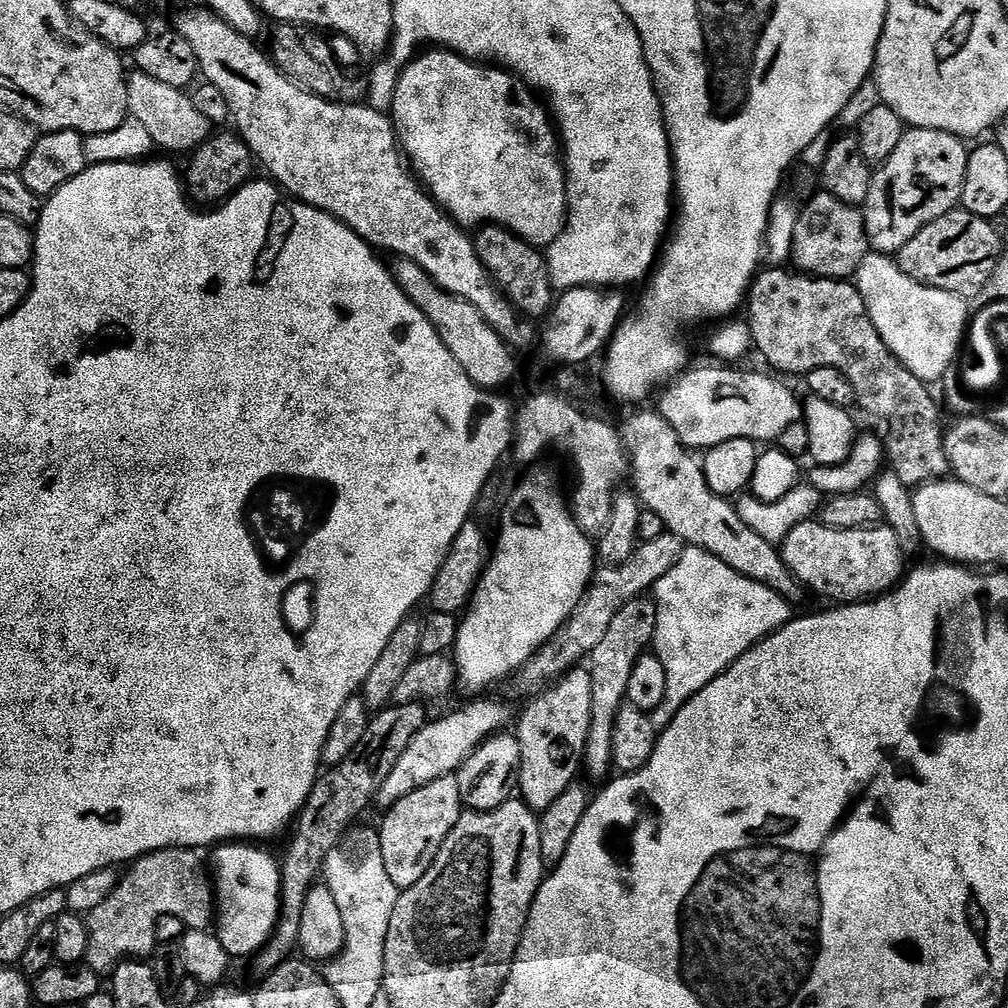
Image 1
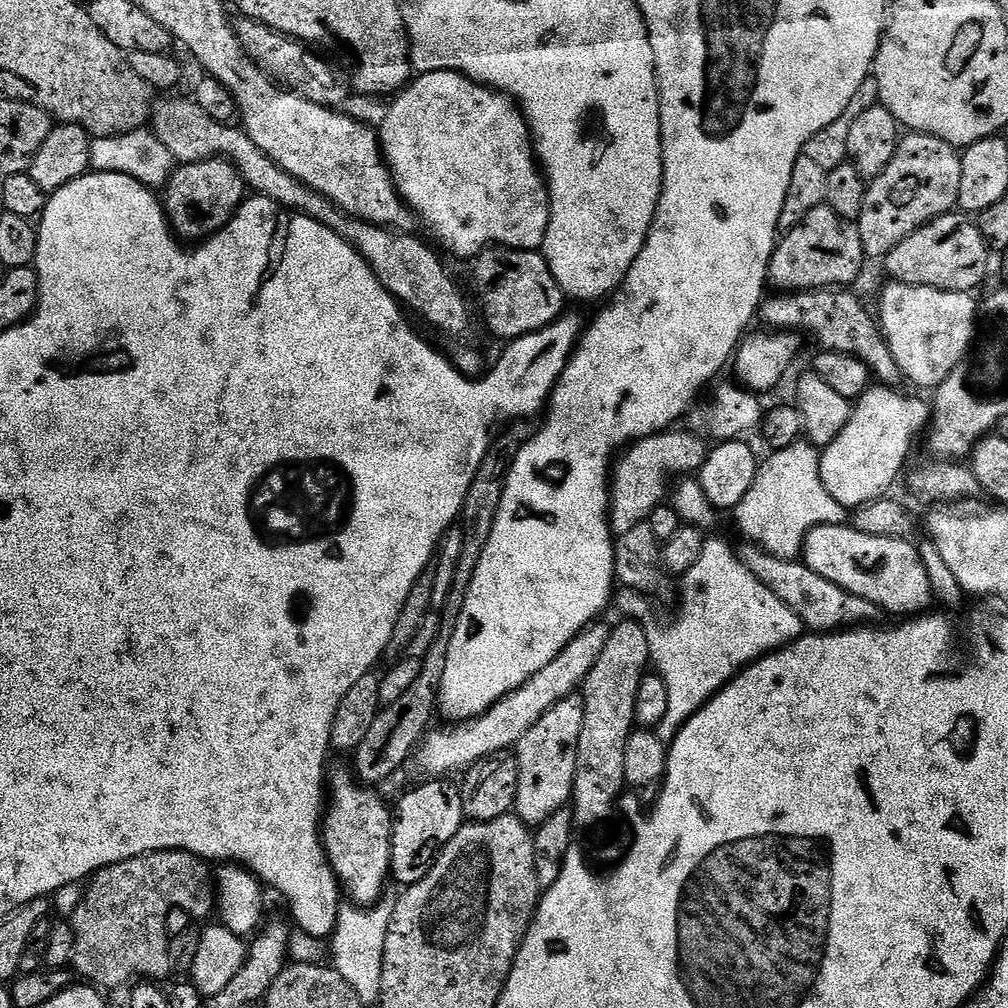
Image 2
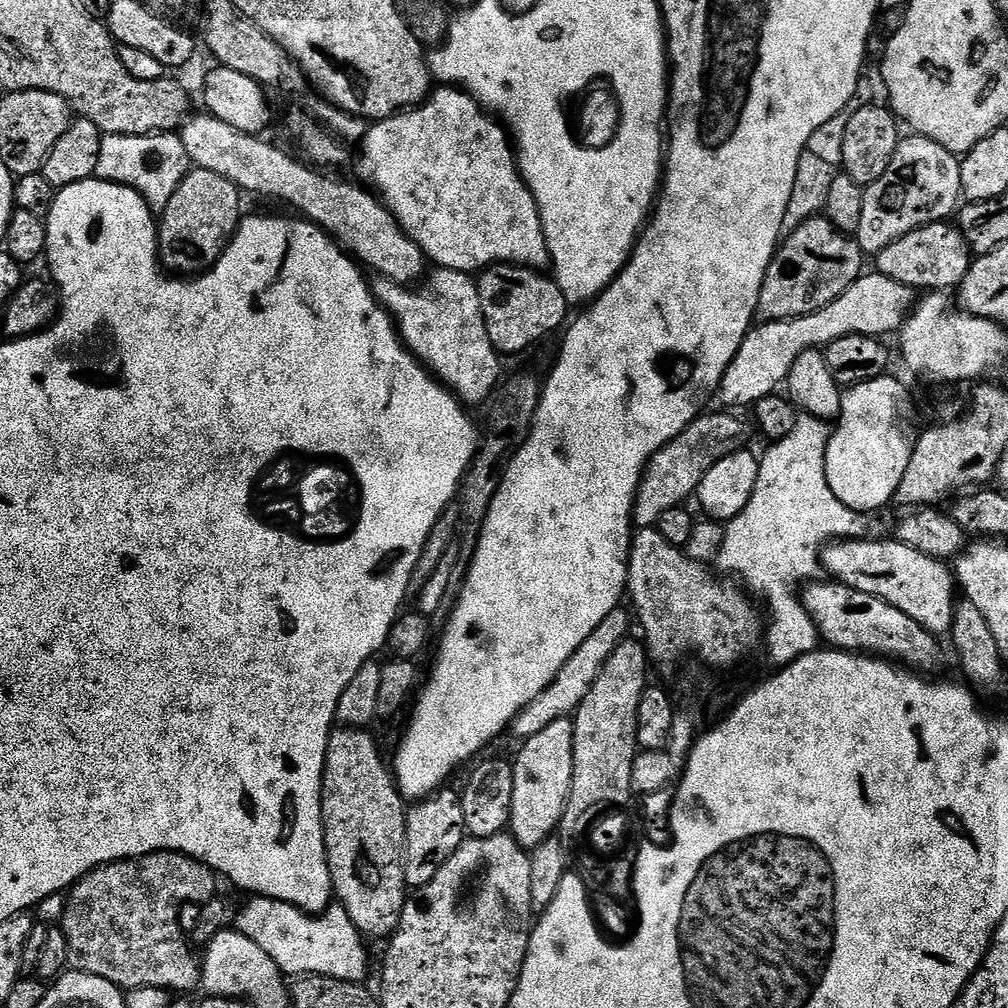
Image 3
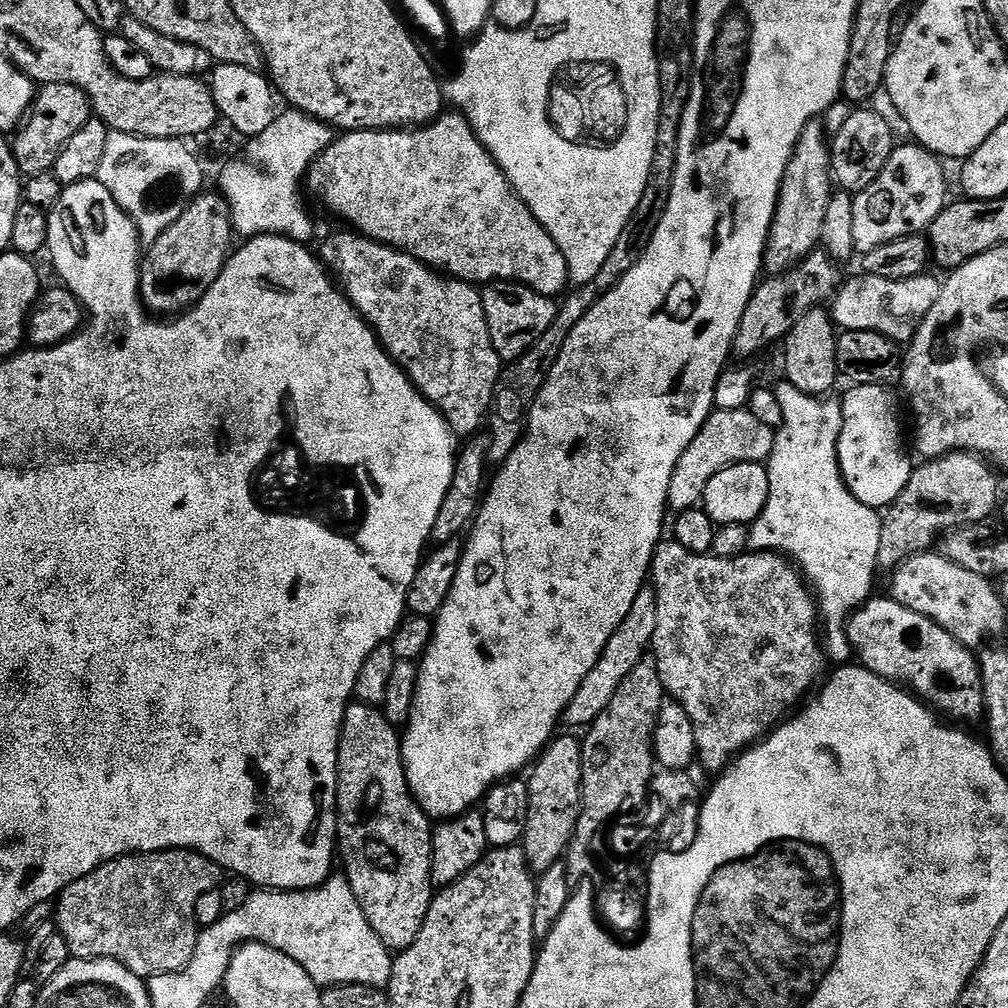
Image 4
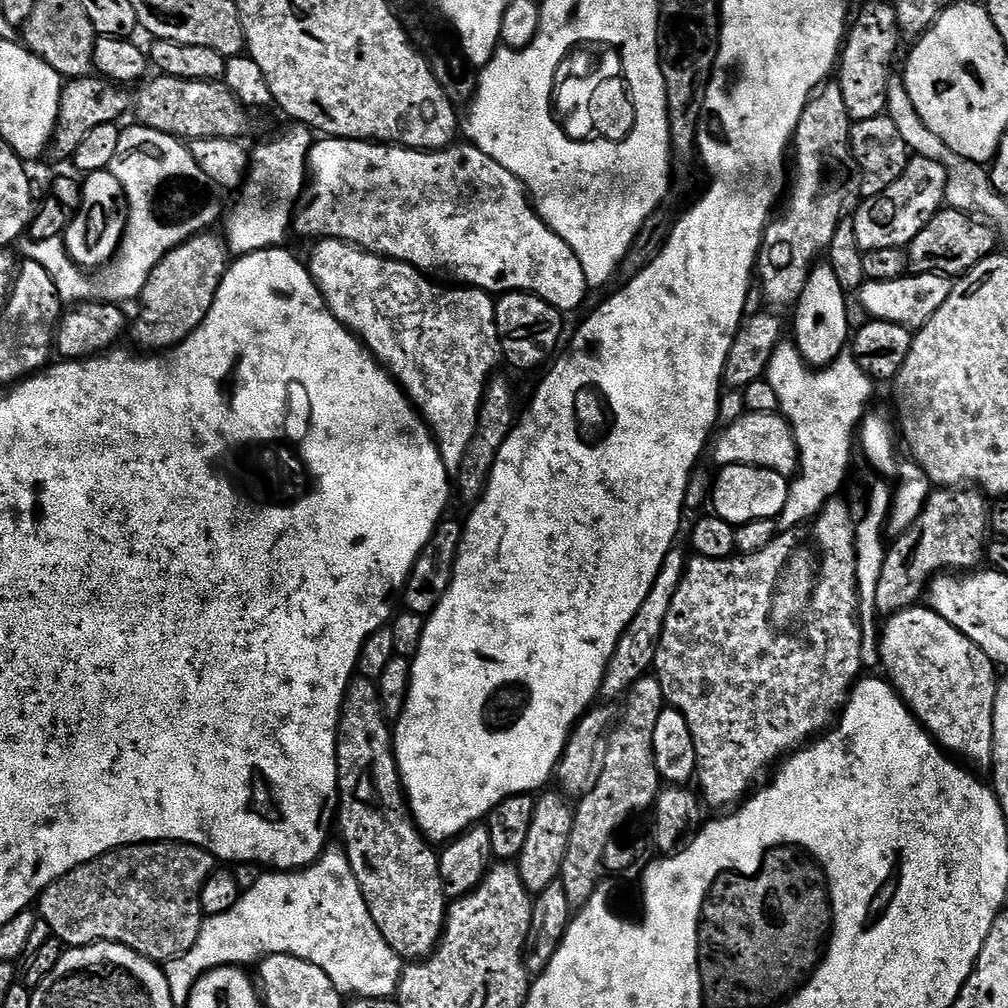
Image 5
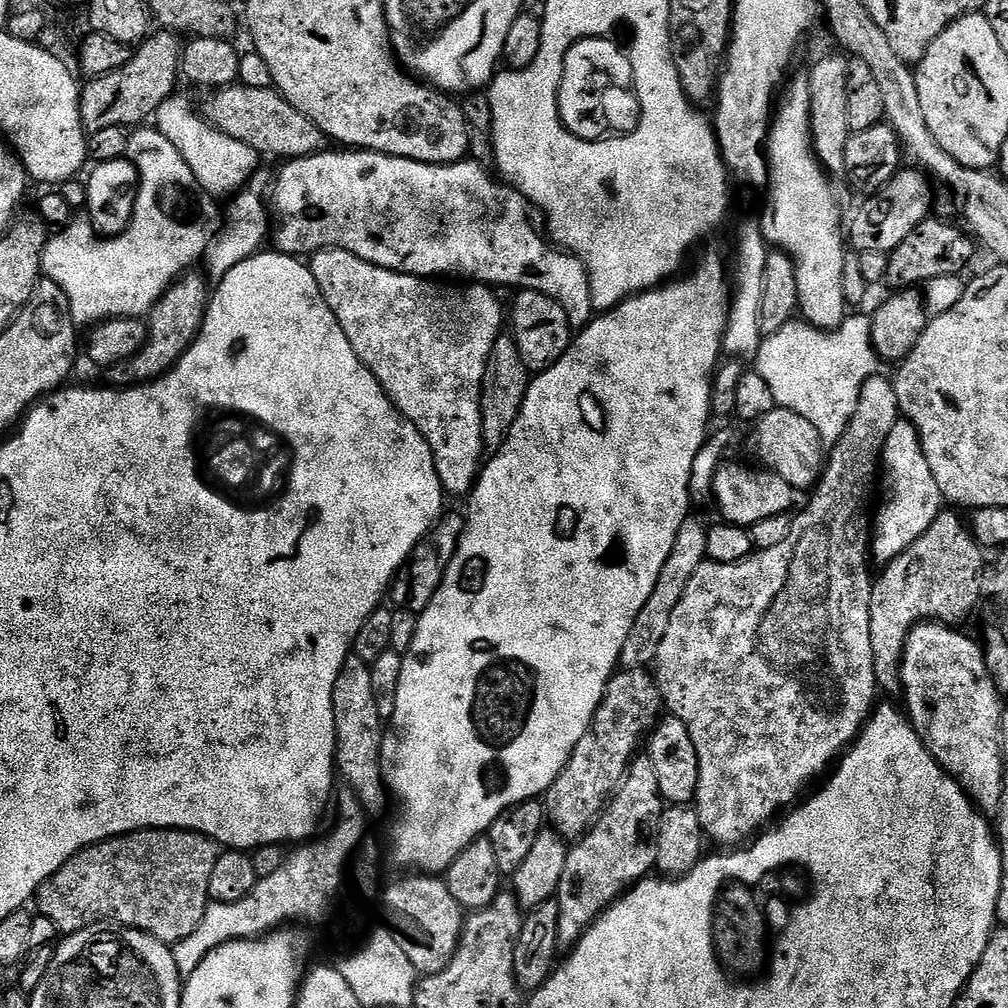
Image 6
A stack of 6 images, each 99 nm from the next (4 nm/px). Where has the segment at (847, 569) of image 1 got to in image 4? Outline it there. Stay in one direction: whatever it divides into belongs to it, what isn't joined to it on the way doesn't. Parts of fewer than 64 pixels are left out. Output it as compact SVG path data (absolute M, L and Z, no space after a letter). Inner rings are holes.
M925 550L909 555L896 565L891 576L891 599L930 618L962 645L983 645L988 635L996 636L1004 628L1000 617L1001 601L989 577L974 574L966 570L966 566L958 566L958 562L950 562L939 551Z

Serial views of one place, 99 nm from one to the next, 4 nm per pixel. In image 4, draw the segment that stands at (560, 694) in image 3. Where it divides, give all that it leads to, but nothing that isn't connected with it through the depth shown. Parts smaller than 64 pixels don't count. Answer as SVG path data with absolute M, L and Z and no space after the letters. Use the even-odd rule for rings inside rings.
M645 590L641 592L630 612L626 614L624 620L609 637L604 651L600 653L599 661L593 664L583 682L578 686L571 702L562 713L563 723L586 726L608 705L610 698L616 693L618 685L628 676L634 665L640 664L645 659L652 643L655 617L656 597L651 591Z

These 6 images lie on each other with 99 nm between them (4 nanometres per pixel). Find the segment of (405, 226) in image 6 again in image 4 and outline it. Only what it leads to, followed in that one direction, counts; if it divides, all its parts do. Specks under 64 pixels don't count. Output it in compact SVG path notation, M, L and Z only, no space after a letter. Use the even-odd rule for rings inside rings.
M452 110L447 114L441 114L437 120L433 120L431 124L427 126L416 126L411 130L385 130L383 132L350 132L341 135L339 138L333 139L332 145L328 147L327 150L319 156L318 159L314 161L310 169L311 179L316 179L316 192L318 195L324 199L324 204L333 212L336 216L341 216L345 220L345 225L351 226L355 231L359 232L361 236L368 236L371 240L376 240L379 244L386 244L390 248L398 248L401 252L410 254L415 260L420 260L423 264L428 265L429 268L433 270L443 270L449 277L455 278L457 280L466 280L469 284L473 286L483 286L486 284L491 284L493 280L515 280L517 284L525 284L530 286L534 290L538 290L542 294L556 298L565 291L564 287L569 287L570 277L568 274L568 266L566 264L566 258L562 258L562 250L558 250L558 246L554 242L554 238L550 238L550 234L540 225L538 218L534 218L534 214L527 208L527 206L522 202L522 198L518 193L516 193L512 188L512 183L506 178L506 174L500 167L496 164L496 159L489 154L488 149L484 147L483 142L476 137L476 131L471 128L468 124L468 119L465 116L460 115L459 111Z

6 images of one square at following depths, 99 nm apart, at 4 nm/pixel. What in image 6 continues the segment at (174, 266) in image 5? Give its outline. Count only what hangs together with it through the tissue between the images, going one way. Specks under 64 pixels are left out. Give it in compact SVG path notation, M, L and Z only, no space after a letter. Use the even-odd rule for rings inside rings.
M189 270L179 276L162 294L146 317L148 340L130 358L122 358L117 364L103 369L107 383L114 388L136 388L139 384L151 384L158 377L171 370L176 361L188 351L204 325L210 299L210 281L203 271Z

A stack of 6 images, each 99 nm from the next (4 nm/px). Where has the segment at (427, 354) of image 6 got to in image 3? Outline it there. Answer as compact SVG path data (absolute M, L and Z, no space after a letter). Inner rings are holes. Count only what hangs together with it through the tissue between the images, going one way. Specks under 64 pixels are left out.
M436 268L427 281L429 292L415 292L415 287L406 284L396 284L392 280L376 278L370 287L385 312L392 317L396 331L404 342L405 348L456 397L465 405L480 404L491 401L498 385L501 383L500 360L501 353L496 351L490 342L490 334L486 330L486 318L482 314L482 302L478 298L476 280L469 273Z

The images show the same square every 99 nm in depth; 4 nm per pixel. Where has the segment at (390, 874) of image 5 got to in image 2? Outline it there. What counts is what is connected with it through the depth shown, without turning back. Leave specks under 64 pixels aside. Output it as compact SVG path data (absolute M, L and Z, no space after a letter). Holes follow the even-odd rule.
M351 771L331 773L330 791L326 796L326 815L322 820L322 843L324 853L328 856L328 864L336 876L343 895L353 905L369 906L380 900L385 891L384 883L389 883L392 870L392 818L393 809L384 805L379 791L358 782Z

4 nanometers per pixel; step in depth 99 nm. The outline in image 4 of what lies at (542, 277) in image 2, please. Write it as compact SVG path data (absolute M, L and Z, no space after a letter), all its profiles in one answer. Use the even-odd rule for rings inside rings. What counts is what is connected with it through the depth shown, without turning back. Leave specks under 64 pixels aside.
M493 280L483 285L482 295L486 310L486 326L490 326L490 342L494 342L494 350L498 350L501 361L511 362L526 354L556 317L558 307L553 297L542 294L525 284L517 284L515 280Z

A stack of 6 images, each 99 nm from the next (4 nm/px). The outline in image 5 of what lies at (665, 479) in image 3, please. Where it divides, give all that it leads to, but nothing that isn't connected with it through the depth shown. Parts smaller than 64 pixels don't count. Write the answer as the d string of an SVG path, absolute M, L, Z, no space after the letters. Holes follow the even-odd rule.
M745 411L744 415L738 417L733 424L723 425L722 431L724 433L720 437L718 437L719 435L715 437L710 448L710 456L712 452L712 460L716 466L749 464L785 474L792 474L797 471L796 439L788 421L776 412L758 414L757 412Z

